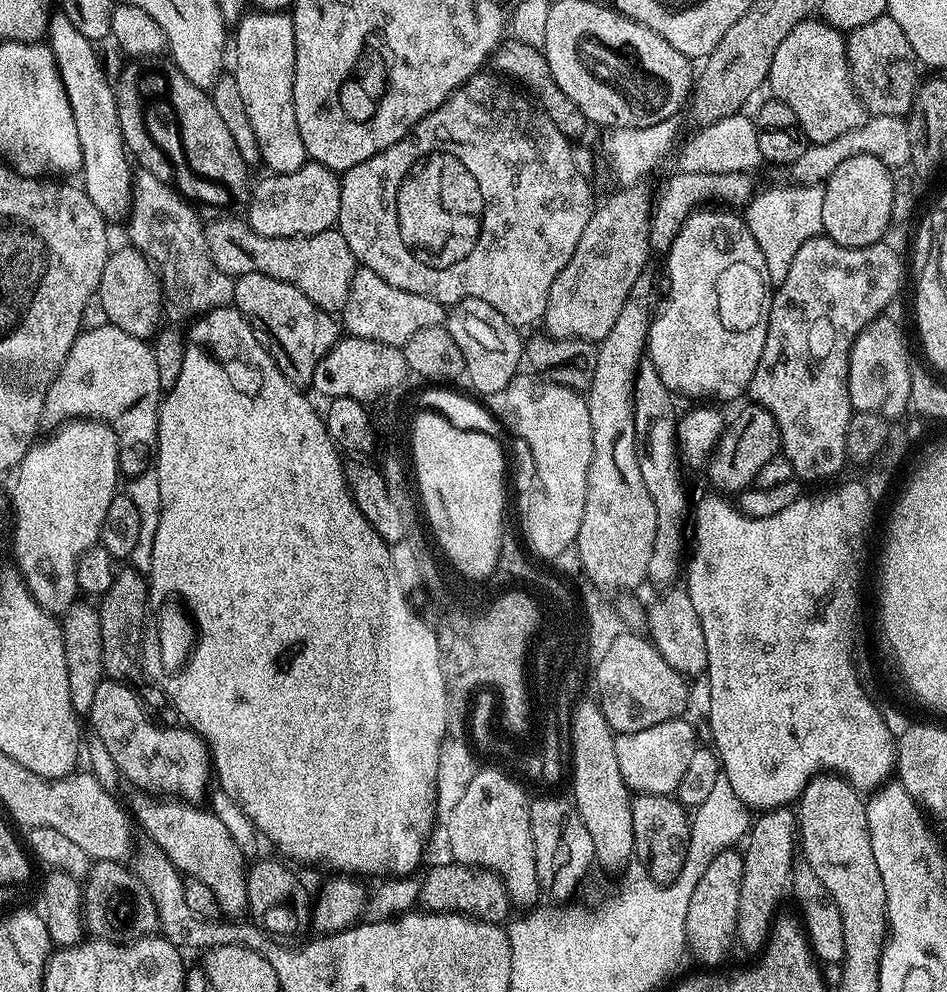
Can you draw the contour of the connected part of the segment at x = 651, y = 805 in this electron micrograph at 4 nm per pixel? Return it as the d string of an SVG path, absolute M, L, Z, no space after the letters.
M641 792L632 796L635 859L644 863L643 871L659 884L668 884L682 870L690 846L690 812L675 795Z

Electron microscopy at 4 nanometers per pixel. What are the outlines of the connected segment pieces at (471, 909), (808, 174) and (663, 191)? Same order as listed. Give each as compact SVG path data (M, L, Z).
M436 864L420 880L419 903L429 912L459 912L461 916L486 918L489 924L500 924L509 919L508 911L513 911L512 899L508 896L506 886L498 874L488 868L476 868L473 864Z
M869 115L862 126L848 130L841 137L834 138L834 142L812 144L808 147L802 158L790 165L791 179L798 184L823 185L828 176L834 174L834 170L838 170L842 162L846 162L846 158L854 158L858 154L870 154L893 170L899 170L903 164L907 165L912 159L907 123L898 116Z
M683 170L684 172L676 172L664 185L660 188L660 193L655 193L654 203L648 222L648 241L653 249L667 250L674 242L674 238L678 234L678 230L682 230L684 219L692 215L693 212L703 209L712 199L729 200L732 204L747 205L748 201L754 195L754 187L752 188L752 176L747 172L709 172L707 170Z

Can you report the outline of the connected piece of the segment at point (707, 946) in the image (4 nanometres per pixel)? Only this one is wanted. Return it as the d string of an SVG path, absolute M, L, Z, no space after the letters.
M735 847L722 850L710 866L706 866L706 874L698 878L698 886L694 886L694 894L690 897L690 910L686 910L686 938L688 939L686 948L696 960L701 960L704 966L720 966L725 963L724 955L728 952L728 947L734 944L736 934L736 915L738 914L738 894L740 893L740 883L744 877L744 854L743 851Z

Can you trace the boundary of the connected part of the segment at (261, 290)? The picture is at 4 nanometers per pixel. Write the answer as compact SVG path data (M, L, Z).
M242 274L235 277L235 282L234 307L248 318L260 343L274 358L278 370L282 370L292 384L311 385L318 362L322 362L324 355L341 339L342 328L337 317L310 302L310 298L306 298L302 290L290 286L290 282L282 282L266 274Z

